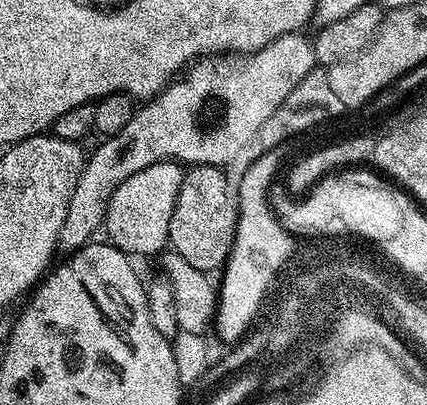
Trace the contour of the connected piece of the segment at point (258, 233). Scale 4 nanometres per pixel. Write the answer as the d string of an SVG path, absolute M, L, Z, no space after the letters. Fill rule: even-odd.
M273 152L260 154L244 178L240 178L238 193L238 225L236 238L230 251L224 271L221 273L220 295L218 296L218 311L216 313L216 332L227 346L236 340L235 332L239 327L245 327L247 321L258 309L258 296L266 289L266 280L270 280L270 272L287 267L294 254L295 237L284 230L282 223L276 218L272 206L268 204L266 188L271 185L270 173L279 175L280 163Z

